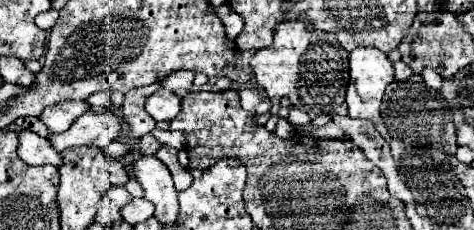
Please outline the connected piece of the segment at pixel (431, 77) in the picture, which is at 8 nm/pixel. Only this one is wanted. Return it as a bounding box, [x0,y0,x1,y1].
[422,68,440,90]

